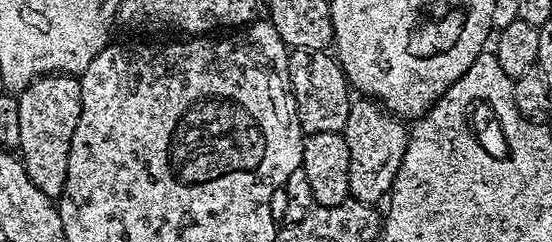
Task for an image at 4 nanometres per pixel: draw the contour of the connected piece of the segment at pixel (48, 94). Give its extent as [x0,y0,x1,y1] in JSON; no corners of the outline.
[17,75,81,200]

